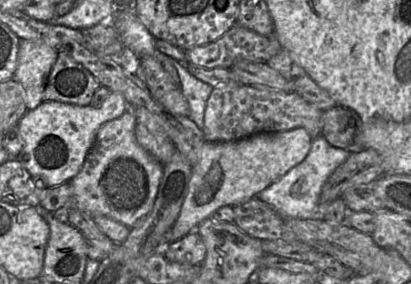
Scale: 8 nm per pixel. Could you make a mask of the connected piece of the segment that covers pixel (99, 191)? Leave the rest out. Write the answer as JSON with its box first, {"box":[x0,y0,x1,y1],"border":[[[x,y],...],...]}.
{"box":[71,108,163,227],"border":[[[130,108],[120,117],[104,123],[98,130],[95,141],[80,171],[71,180],[75,205],[78,209],[91,216],[107,216],[128,227],[135,225],[151,210],[163,175],[163,164],[138,143],[135,136],[135,127],[136,116]]]}

